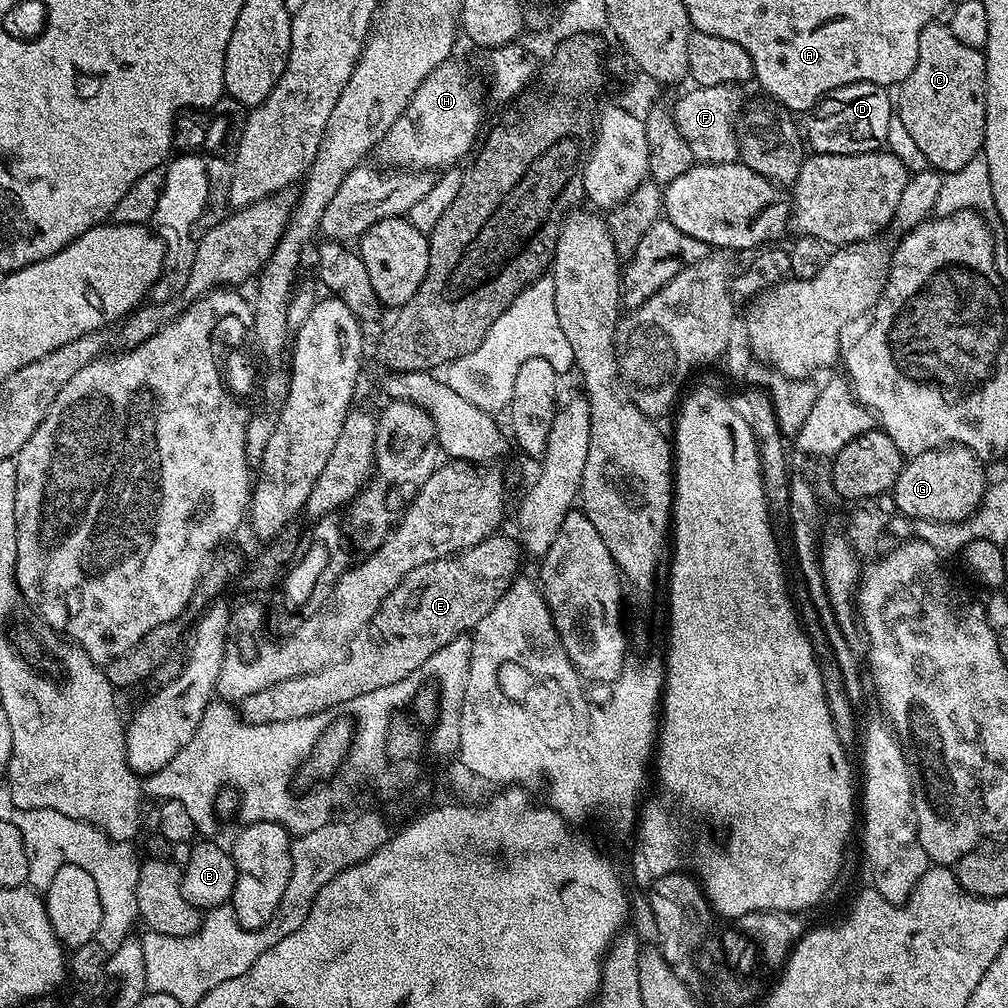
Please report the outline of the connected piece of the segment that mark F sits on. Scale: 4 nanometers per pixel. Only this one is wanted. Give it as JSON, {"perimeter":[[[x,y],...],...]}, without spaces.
{"perimeter":[[[723,84],[722,86],[706,86],[701,88],[699,86],[689,87],[689,92],[677,102],[676,108],[671,109],[672,116],[676,119],[676,125],[678,130],[682,130],[682,138],[686,138],[686,142],[690,142],[690,150],[692,151],[693,161],[699,162],[701,164],[731,164],[740,155],[740,142],[738,139],[738,128],[734,123],[734,116],[732,120],[732,92],[733,89],[729,85]]]}

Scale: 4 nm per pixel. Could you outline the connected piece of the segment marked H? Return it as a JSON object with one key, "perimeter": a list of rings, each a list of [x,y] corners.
{"perimeter":[[[445,60],[421,82],[398,122],[379,140],[378,152],[384,155],[385,165],[400,170],[447,170],[473,151],[481,135],[480,92],[454,61]]]}

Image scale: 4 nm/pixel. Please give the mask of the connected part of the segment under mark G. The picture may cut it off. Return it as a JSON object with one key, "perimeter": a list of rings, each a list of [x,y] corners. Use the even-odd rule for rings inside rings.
{"perimeter":[[[945,444],[911,457],[896,479],[894,497],[897,513],[905,512],[913,521],[968,519],[984,497],[984,468],[981,460],[962,444]]]}

